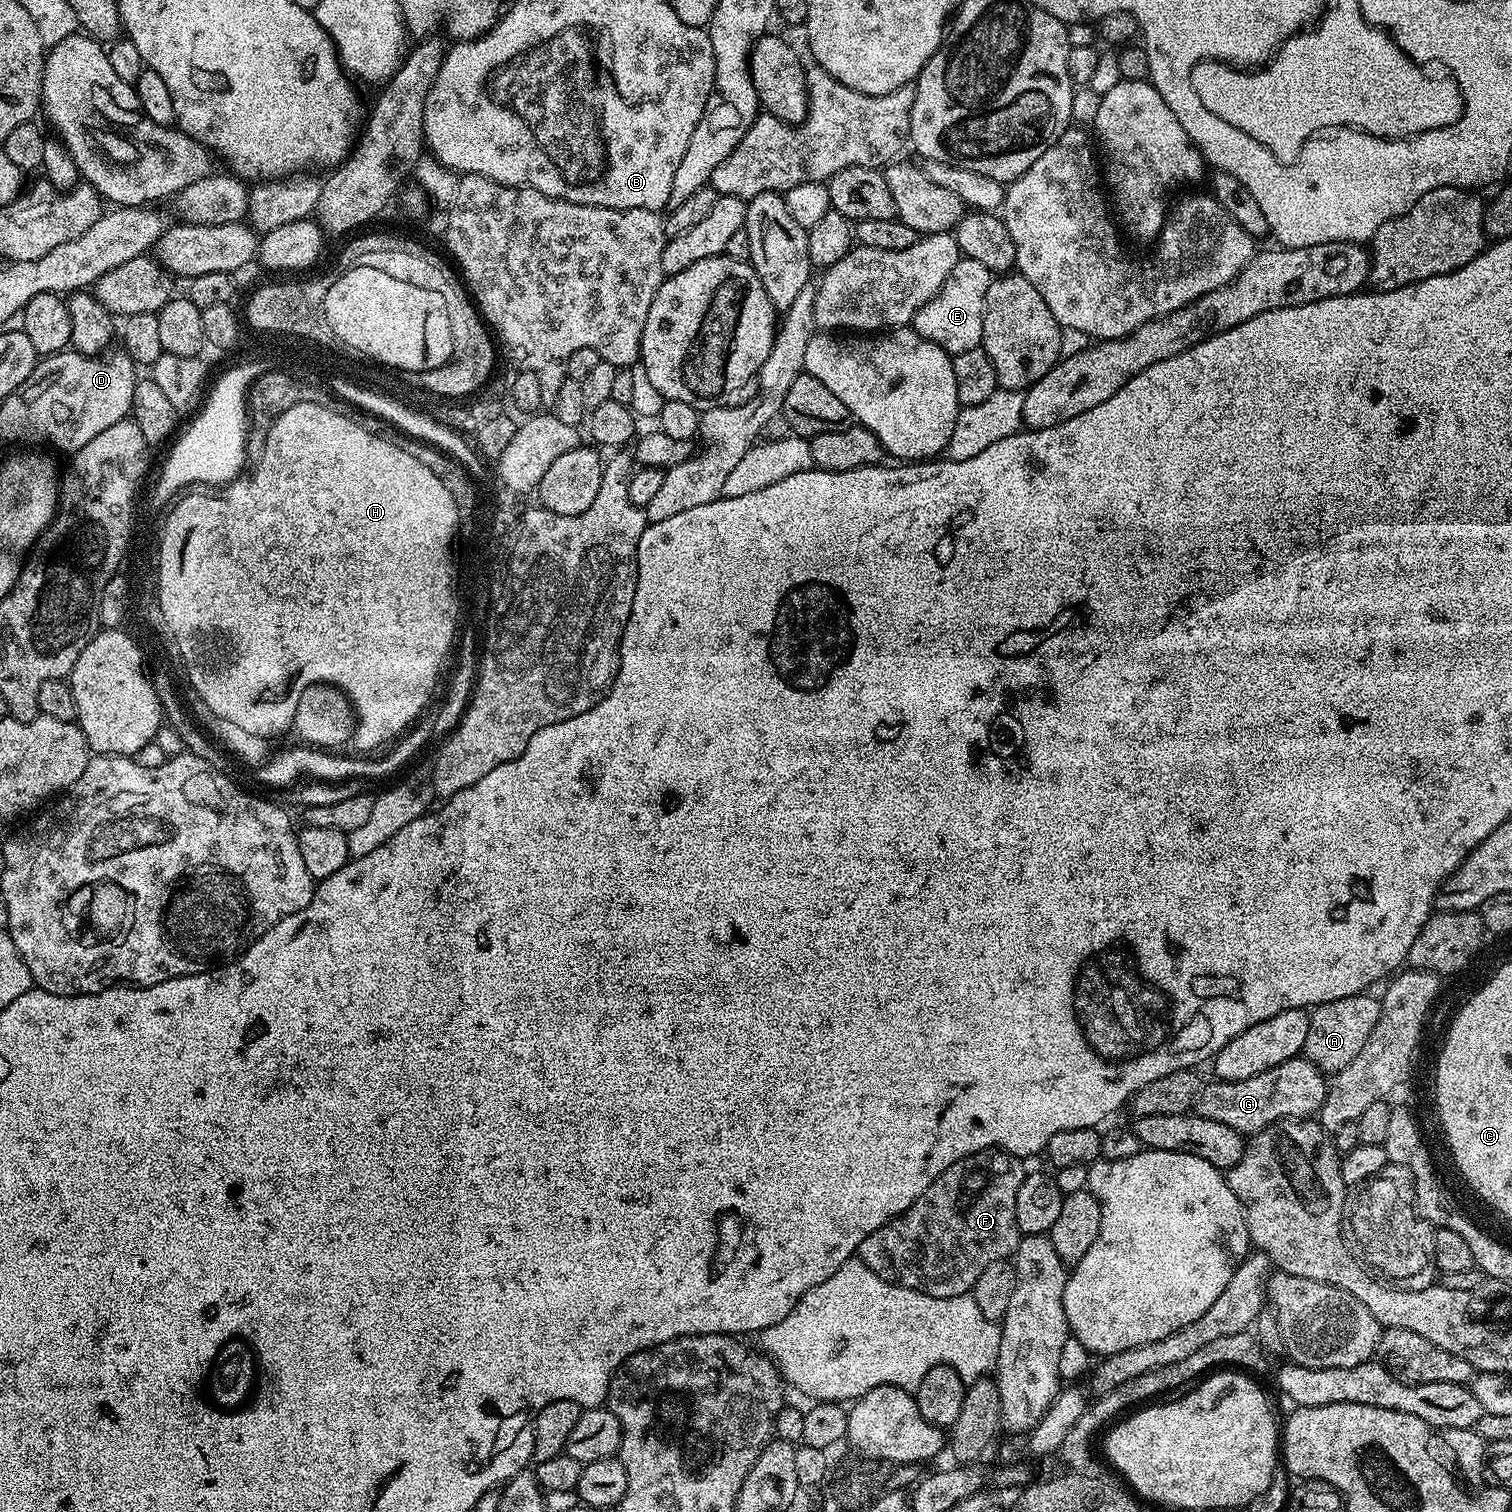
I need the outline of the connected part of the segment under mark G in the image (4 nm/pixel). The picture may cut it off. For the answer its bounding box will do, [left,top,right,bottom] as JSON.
[1194,1058,1328,1134]

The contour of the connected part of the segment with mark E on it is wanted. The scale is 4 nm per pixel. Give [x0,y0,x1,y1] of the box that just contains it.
[910,256,994,354]

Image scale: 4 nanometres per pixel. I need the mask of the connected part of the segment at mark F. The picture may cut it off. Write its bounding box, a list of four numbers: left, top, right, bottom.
[858,1150,1026,1298]

